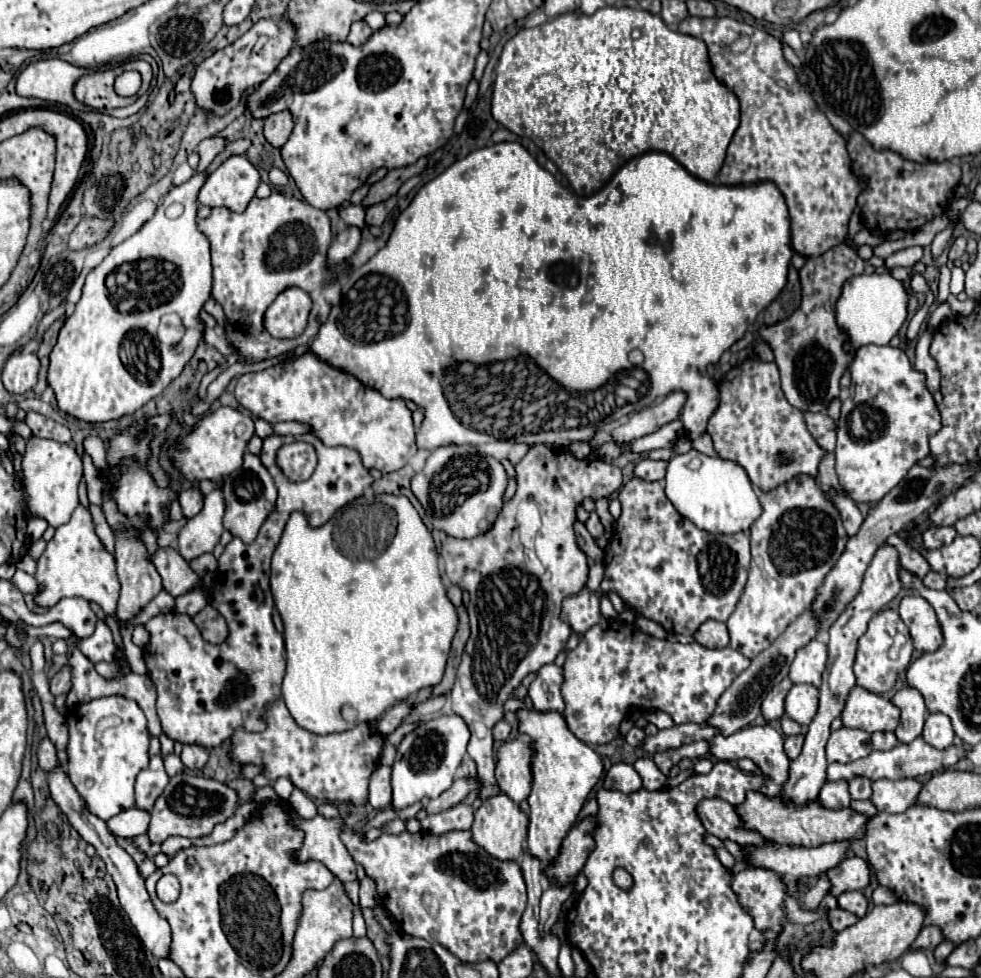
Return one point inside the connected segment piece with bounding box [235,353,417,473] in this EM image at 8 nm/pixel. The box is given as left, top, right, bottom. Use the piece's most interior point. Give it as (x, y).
(307, 390)

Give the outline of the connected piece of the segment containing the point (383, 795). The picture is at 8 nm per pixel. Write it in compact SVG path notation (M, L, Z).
M379 765L369 781L369 805L385 809L391 803L391 767Z

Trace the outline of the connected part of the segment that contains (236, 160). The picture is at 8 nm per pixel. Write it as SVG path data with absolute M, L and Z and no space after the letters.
M231 155L205 181L199 203L207 207L227 207L235 213L247 209L259 187L259 171L245 155Z

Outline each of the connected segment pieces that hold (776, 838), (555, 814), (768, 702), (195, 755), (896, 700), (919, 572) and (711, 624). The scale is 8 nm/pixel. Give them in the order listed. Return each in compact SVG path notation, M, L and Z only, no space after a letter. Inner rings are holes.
M747 793L747 799L743 805L735 809L743 825L747 829L759 831L765 839L777 843L777 845L799 845L799 847L819 847L831 841L855 841L865 837L865 829L869 823L869 817L863 813L857 813L853 809L825 809L819 805L819 801L813 801L809 805L793 805L783 803L781 797L765 797L761 793Z
M519 709L515 711L519 721L519 733L529 735L533 739L533 761L531 761L531 793L529 793L529 831L531 847L529 853L541 859L543 863L551 863L559 855L559 847L563 837L573 827L587 795L597 785L603 775L601 757L583 741L579 741L571 729L563 713L555 711L535 711L535 709Z
M783 679L779 685L775 685L775 689L771 689L771 693L767 693L767 697L761 703L761 715L767 721L779 719L783 715L783 711L785 711L785 695L791 689L791 685L793 683L789 679Z
M185 745L183 753L181 753L181 761L191 771L203 769L203 765L207 763L207 751L199 745Z
M903 687L893 695L891 703L901 709L901 719L895 729L895 737L899 743L911 743L915 737L921 735L927 717L923 695L917 689Z
M891 535L887 541L889 541L893 547L897 547L897 549L899 549L901 567L903 567L907 573L913 573L913 575L917 575L919 579L923 579L923 577L925 577L925 573L929 571L929 563L925 561L925 557L923 557L917 549L913 549L913 547L905 545L905 543L901 541L901 537L899 537L899 535Z
M709 619L703 625L699 625L693 639L707 649L721 649L721 647L729 645L729 631L727 631L725 623Z

